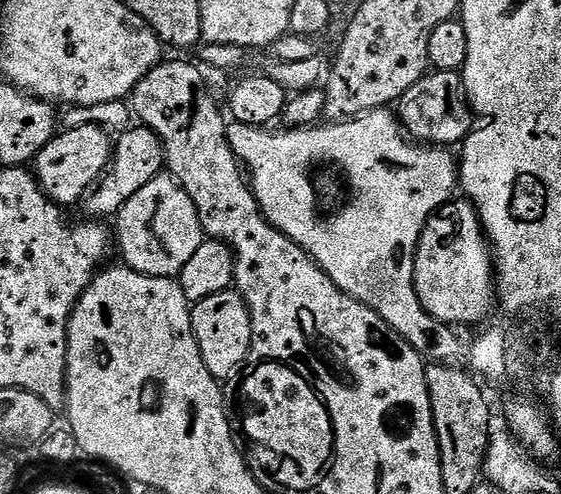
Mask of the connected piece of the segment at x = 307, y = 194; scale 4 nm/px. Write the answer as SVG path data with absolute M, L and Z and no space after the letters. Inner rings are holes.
M387 108L369 110L346 120L331 120L328 126L321 125L301 125L295 129L284 129L250 126L232 121L227 128L227 139L233 148L235 157L239 159L249 175L249 185L255 191L255 199L258 200L259 207L262 208L264 216L267 217L267 222L273 224L273 228L277 228L285 236L289 236L289 240L298 244L326 272L329 280L333 280L333 284L337 284L337 288L341 288L343 294L353 296L358 302L378 312L390 324L391 329L399 333L402 338L406 338L416 350L427 352L427 349L431 346L431 341L435 338L437 322L423 310L414 284L409 279L403 278L403 270L414 270L415 250L418 248L418 240L426 222L451 202L455 194L453 192L459 186L459 163L456 155L451 155L450 149L434 144L420 144L412 140L405 133L398 117Z

